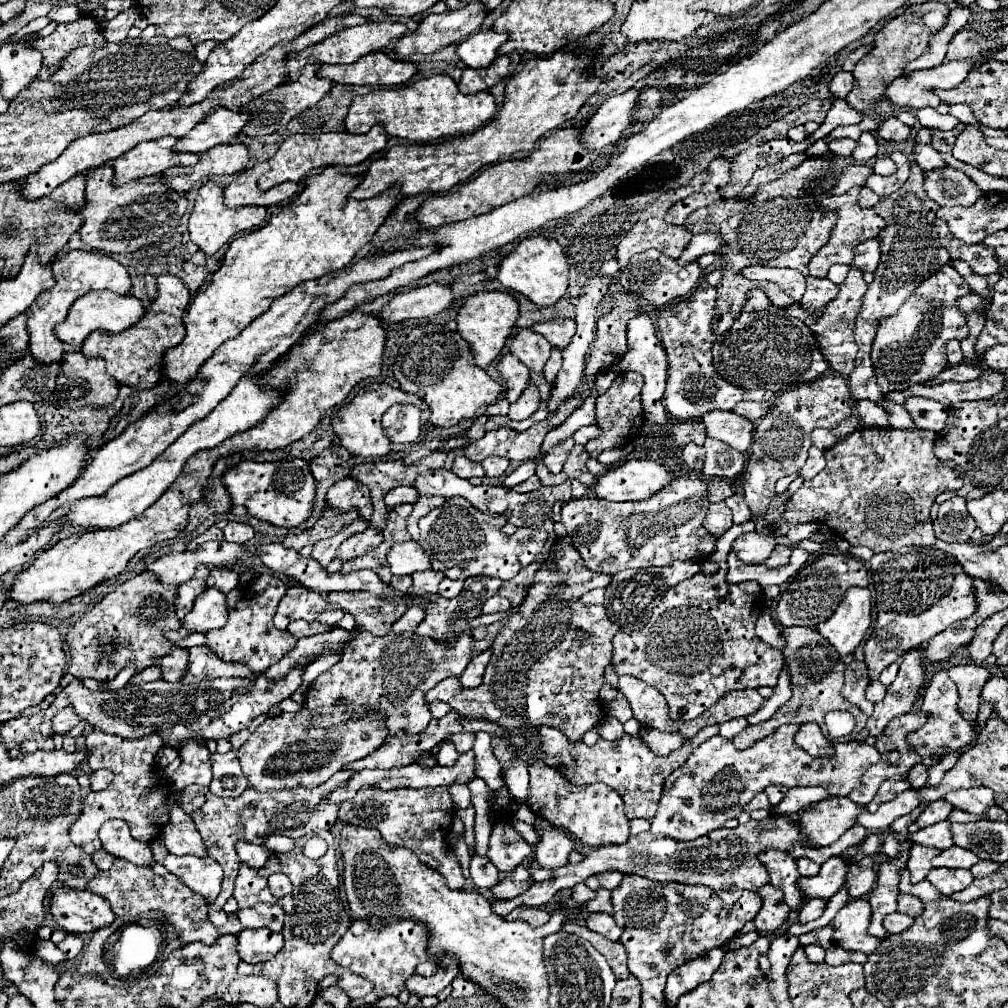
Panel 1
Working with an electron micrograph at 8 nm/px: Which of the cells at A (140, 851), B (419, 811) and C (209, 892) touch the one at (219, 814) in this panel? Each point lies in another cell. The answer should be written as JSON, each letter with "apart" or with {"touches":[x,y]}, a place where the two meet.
{"A":"apart","B":{"touches":[337,811]},"C":{"touches":[222,875]}}

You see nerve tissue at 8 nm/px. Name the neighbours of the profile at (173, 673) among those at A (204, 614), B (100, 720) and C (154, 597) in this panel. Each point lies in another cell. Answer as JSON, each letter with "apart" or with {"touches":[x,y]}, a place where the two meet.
{"A":"apart","B":{"touches":[170,681]},"C":{"touches":[165,654]}}

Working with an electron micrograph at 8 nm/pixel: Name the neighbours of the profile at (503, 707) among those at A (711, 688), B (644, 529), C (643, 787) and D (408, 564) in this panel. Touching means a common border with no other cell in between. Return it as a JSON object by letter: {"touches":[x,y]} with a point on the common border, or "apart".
{"A":{"touches":[612,647]},"B":{"touches":[583,560]},"C":{"touches":[559,730]},"D":"apart"}

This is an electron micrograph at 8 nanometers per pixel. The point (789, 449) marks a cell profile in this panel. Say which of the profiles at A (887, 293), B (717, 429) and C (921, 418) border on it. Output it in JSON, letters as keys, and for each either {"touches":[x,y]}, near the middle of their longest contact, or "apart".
{"A":{"touches":[849,389]},"B":{"touches":[752,439]},"C":"apart"}

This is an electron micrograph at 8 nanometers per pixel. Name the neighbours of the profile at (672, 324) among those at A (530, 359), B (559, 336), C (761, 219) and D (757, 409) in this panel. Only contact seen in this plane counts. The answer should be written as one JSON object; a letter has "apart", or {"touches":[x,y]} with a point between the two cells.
{"A":"apart","B":"apart","C":{"touches":[714,312]},"D":{"touches":[749,400]}}

